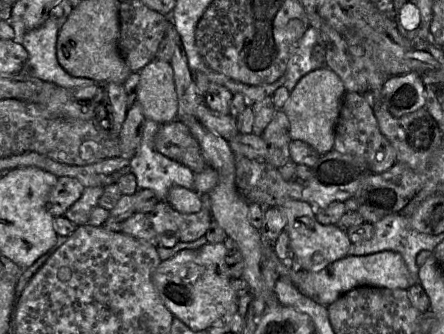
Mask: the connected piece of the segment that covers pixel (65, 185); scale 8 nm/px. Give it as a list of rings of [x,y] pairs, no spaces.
[[[59,177],[47,198],[47,208],[53,218],[65,212],[81,197],[83,185],[72,177]]]

